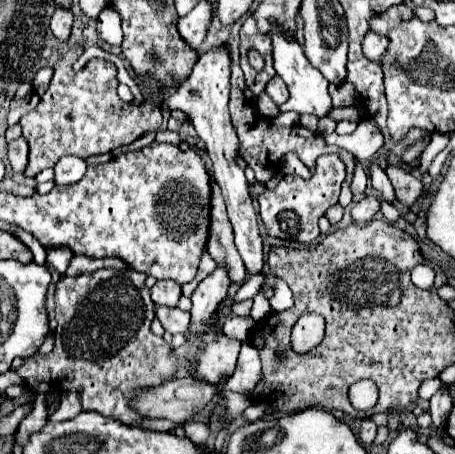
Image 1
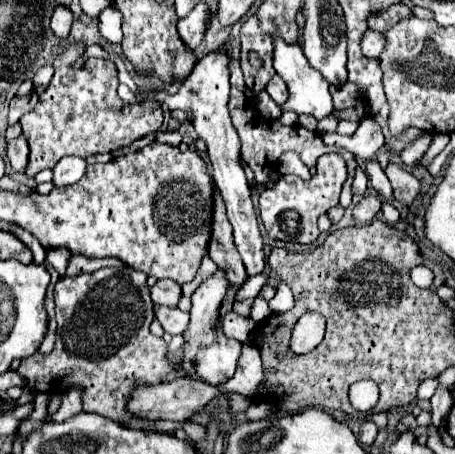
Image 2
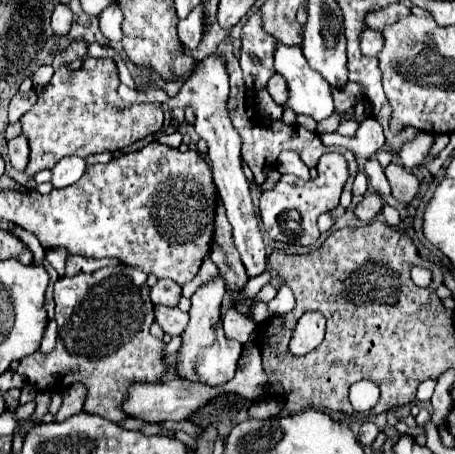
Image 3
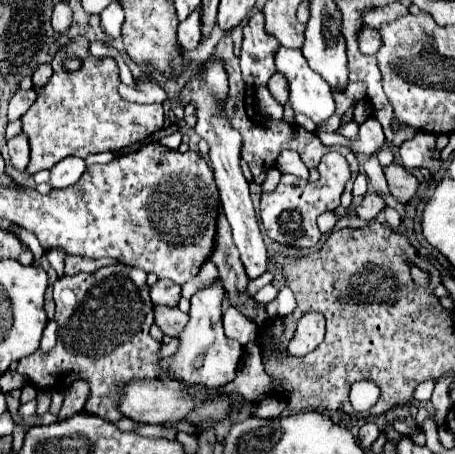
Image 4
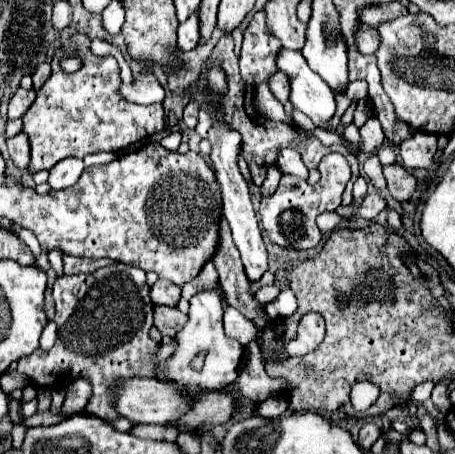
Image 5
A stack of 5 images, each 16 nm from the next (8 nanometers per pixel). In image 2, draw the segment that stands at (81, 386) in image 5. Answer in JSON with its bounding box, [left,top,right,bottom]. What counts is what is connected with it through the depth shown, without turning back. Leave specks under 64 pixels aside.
[50,392,82,422]

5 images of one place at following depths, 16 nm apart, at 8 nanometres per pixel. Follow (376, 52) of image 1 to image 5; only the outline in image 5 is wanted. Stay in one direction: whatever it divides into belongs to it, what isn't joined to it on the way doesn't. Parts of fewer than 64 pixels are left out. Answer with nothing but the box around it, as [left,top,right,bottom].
[356,24,380,54]

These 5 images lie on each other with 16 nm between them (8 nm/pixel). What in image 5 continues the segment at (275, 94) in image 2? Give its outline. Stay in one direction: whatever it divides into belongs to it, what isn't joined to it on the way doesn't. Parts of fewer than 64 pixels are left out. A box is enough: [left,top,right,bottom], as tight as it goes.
[270,72,290,104]

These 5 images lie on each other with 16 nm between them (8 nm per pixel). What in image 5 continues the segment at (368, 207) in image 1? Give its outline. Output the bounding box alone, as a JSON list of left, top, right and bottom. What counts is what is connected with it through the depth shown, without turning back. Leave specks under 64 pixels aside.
[358,192,386,220]

